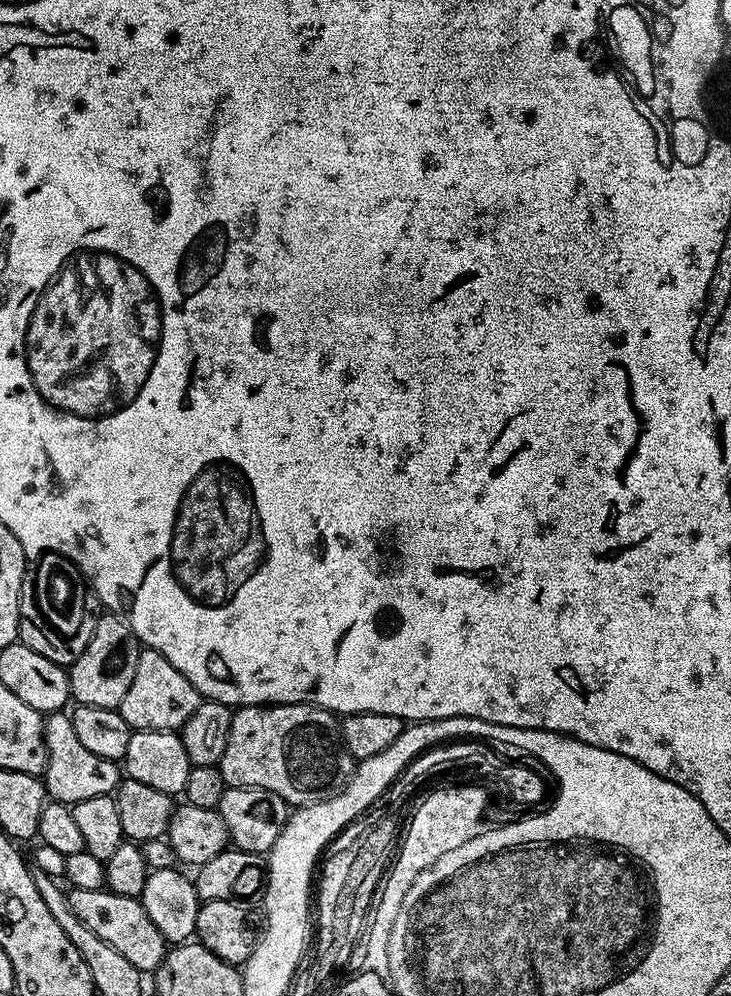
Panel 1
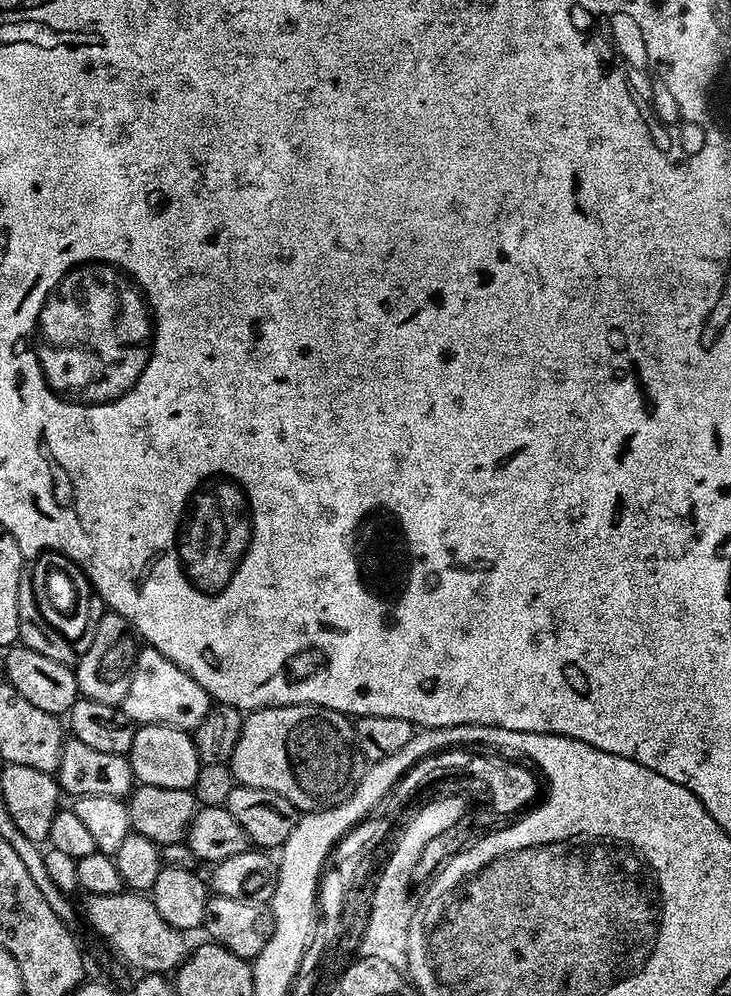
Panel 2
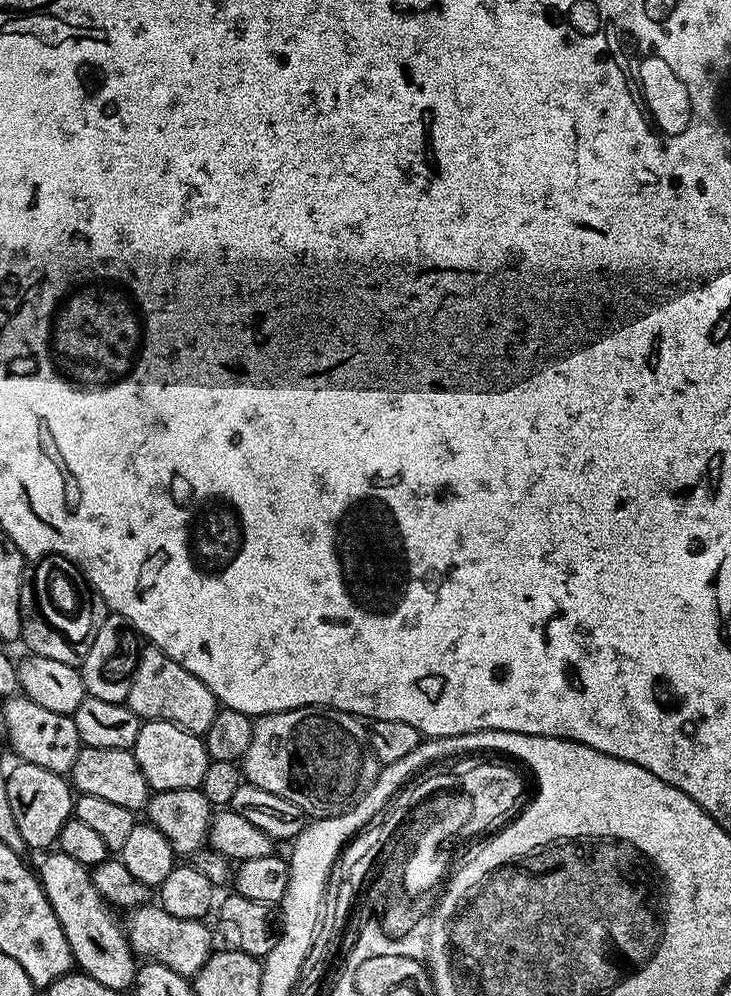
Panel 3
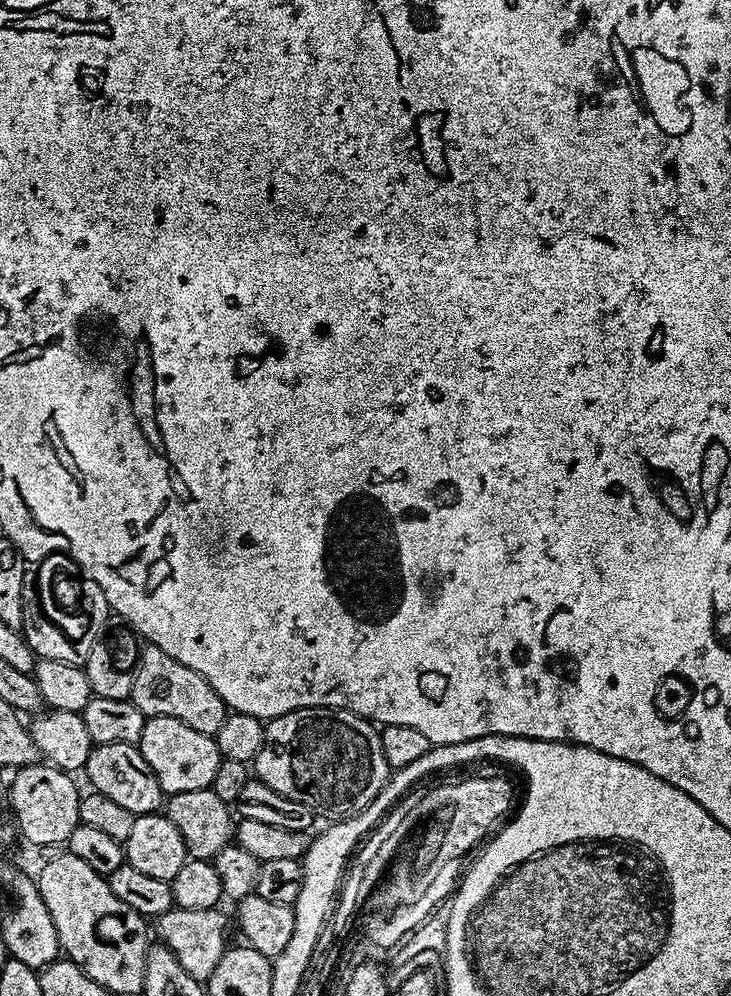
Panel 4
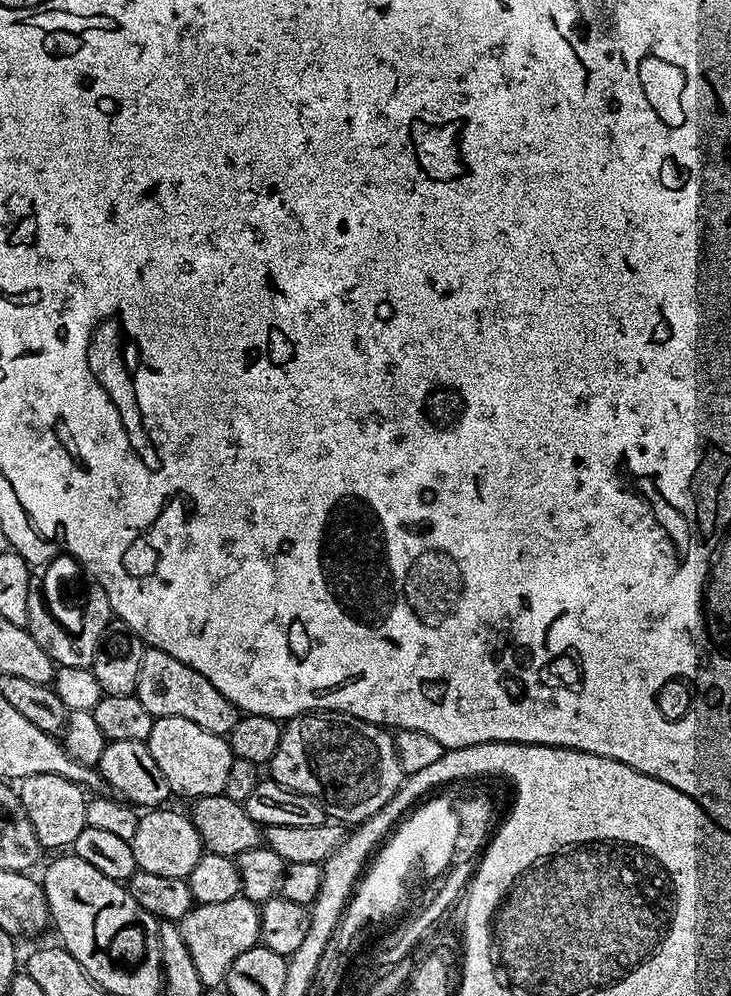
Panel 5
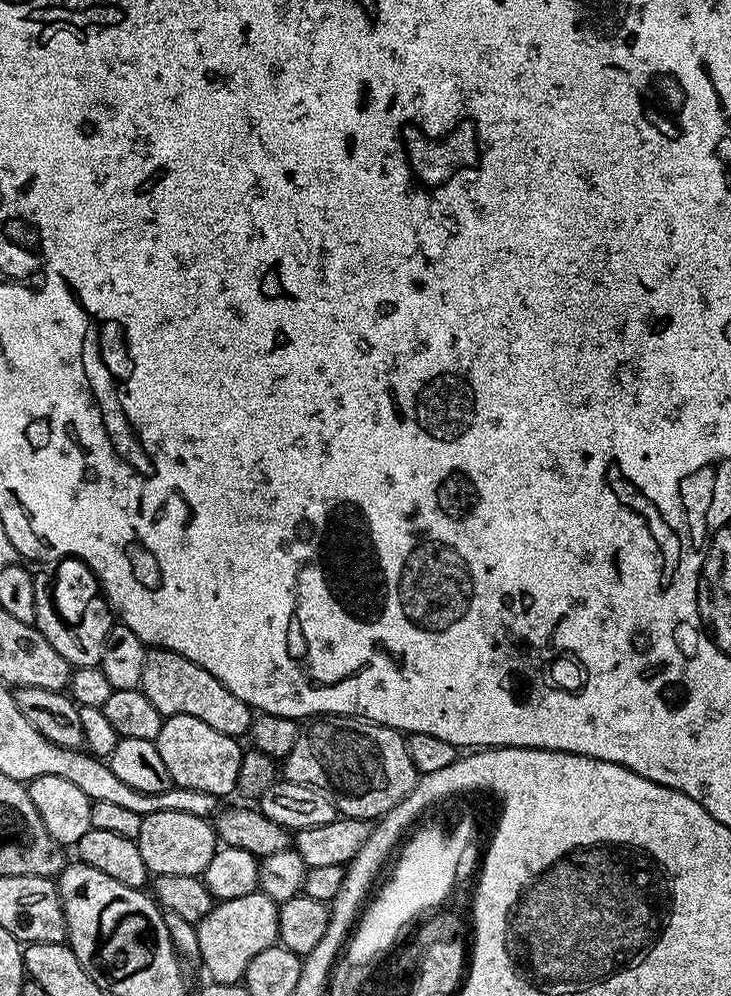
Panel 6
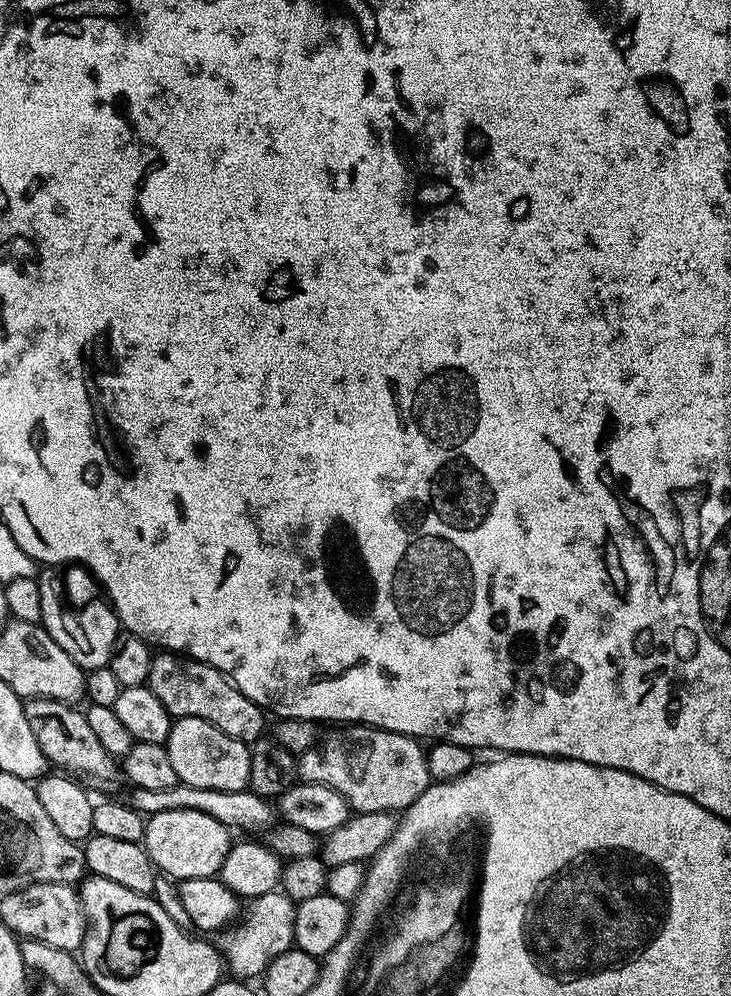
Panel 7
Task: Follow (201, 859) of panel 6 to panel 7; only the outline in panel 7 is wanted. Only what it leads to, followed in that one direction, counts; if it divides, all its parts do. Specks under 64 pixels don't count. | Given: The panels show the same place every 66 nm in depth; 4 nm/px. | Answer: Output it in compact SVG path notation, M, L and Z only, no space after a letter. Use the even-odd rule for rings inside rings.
M162 810L147 817L143 846L153 865L163 875L179 882L190 878L216 876L234 843L233 833L218 818L198 810Z

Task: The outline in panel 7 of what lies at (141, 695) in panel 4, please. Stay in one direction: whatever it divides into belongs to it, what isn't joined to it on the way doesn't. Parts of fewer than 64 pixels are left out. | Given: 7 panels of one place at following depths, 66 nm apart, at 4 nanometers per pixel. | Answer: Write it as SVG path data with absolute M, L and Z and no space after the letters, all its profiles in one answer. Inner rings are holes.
M167 650L153 657L151 673L148 675L148 687L174 718L189 716L202 718L210 722L210 726L218 726L222 734L230 734L230 738L255 742L265 735L265 709L258 707L238 686L234 686L224 673L214 666L203 664L183 653Z

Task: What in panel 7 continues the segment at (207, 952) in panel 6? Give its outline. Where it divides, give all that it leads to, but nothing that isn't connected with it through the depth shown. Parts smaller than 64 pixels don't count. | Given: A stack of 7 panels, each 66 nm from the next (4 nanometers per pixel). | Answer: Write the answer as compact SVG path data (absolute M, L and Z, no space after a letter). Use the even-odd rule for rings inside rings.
M267 892L255 897L249 904L252 905L243 909L239 919L219 937L221 940L218 940L227 971L236 978L259 977L268 964L278 958L278 954L282 954L294 944L296 904L285 892Z

